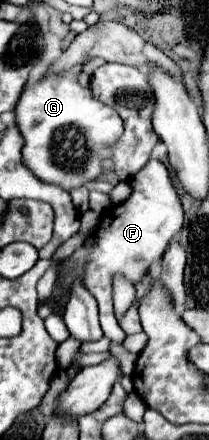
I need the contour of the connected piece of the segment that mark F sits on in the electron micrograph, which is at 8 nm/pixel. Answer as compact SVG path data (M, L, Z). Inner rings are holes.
M150 160L140 172L136 172L130 178L130 186L132 186L132 194L126 202L102 212L100 226L96 230L96 238L92 242L92 248L80 248L74 254L72 272L68 272L68 276L64 278L66 294L70 294L72 280L82 274L86 288L90 290L90 294L98 302L102 332L106 338L112 340L110 354L114 354L122 360L122 374L132 374L136 354L132 354L120 346L120 342L124 340L126 334L118 326L114 310L112 310L112 276L124 274L134 284L138 280L142 280L142 276L148 272L152 262L162 258L162 254L168 246L168 240L172 240L172 236L180 234L182 220L184 220L178 192L174 190L170 172L166 170L166 166L162 162ZM80 254L82 254L82 258L80 258Z

